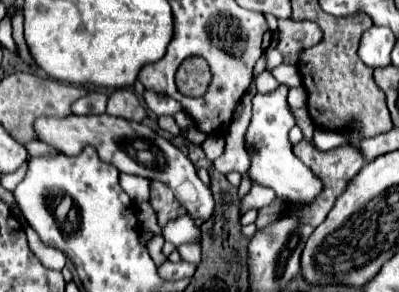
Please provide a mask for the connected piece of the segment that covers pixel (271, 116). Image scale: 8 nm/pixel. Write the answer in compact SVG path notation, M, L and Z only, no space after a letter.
M278 86L272 94L257 93L252 98L252 122L246 132L246 140L256 148L256 154L250 156L250 180L262 186L268 186L276 192L278 198L310 204L322 192L322 180L304 166L292 152L292 144L288 142L288 130L294 126L294 114L288 110L286 104L286 86Z

